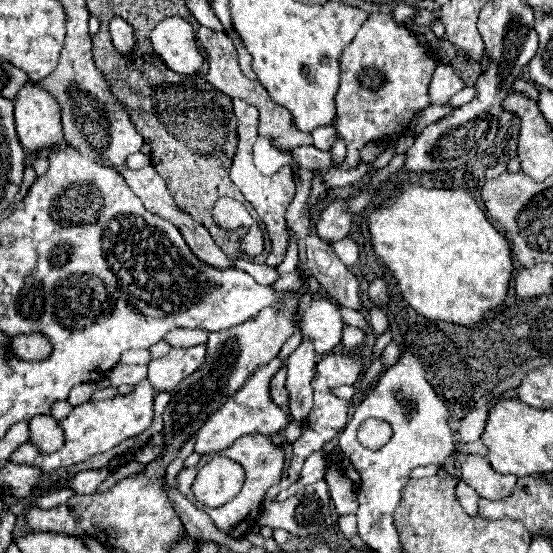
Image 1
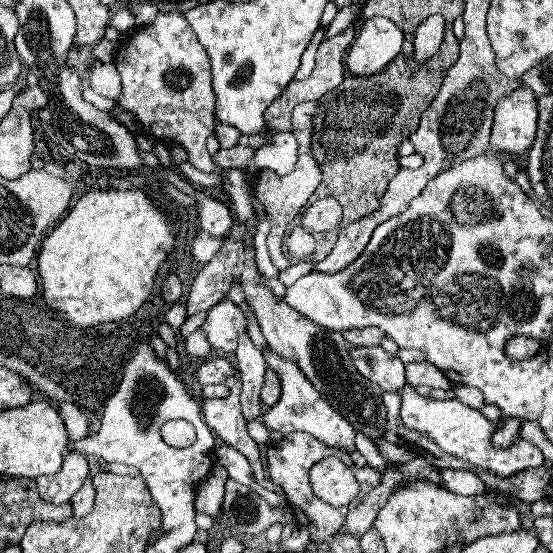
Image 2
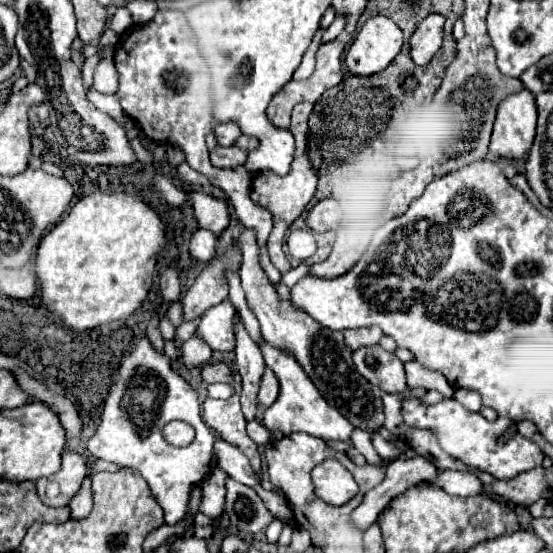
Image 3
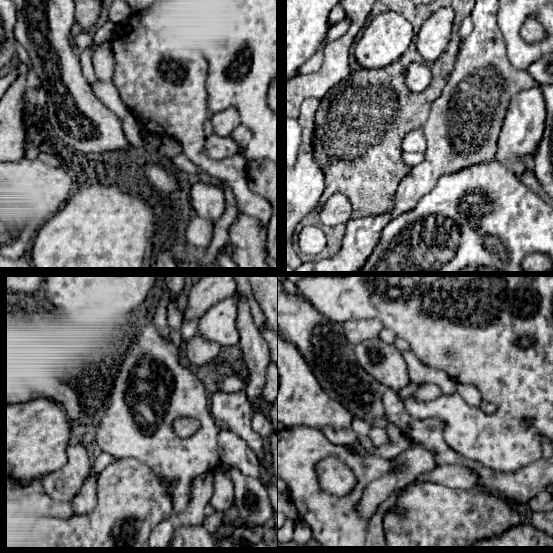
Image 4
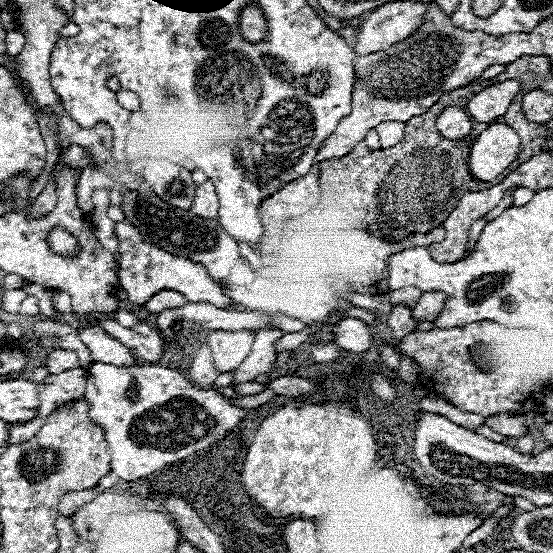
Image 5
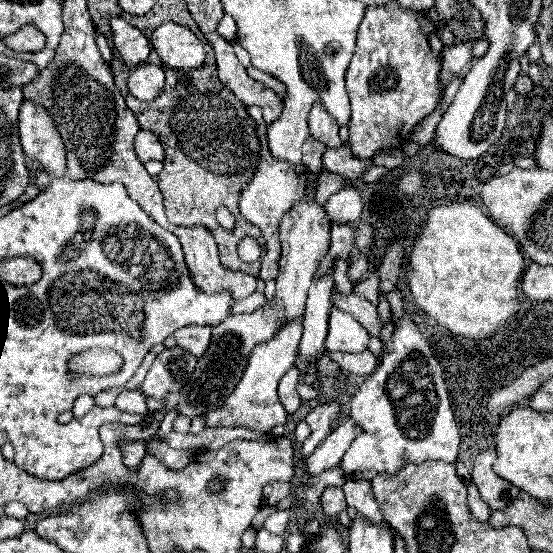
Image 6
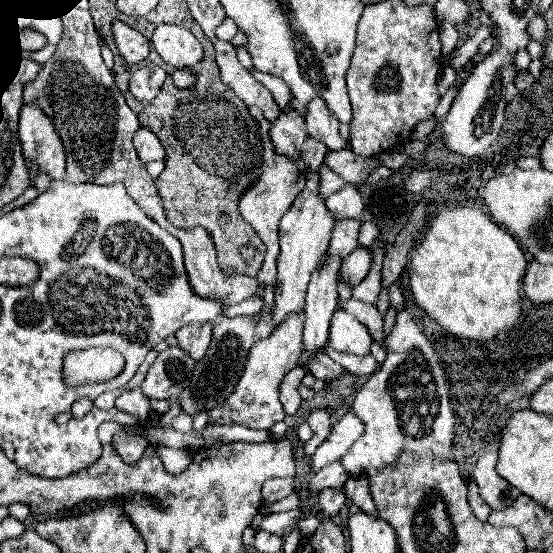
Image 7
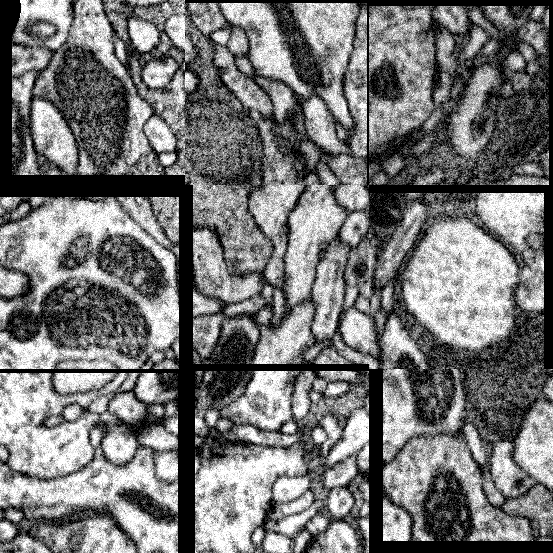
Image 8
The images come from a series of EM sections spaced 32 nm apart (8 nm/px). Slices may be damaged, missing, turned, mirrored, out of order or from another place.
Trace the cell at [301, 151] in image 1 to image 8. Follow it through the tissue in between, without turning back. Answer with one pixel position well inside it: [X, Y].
[353, 172]

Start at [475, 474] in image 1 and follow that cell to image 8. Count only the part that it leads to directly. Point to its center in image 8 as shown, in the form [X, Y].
[513, 481]

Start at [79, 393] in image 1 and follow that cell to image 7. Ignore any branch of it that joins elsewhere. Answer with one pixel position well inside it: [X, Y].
[81, 407]

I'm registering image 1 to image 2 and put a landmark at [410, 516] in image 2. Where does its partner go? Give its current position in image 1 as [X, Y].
[142, 516]

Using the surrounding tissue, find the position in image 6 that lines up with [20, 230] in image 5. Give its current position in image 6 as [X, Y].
[200, 526]

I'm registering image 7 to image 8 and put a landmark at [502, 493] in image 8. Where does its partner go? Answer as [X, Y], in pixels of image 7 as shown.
[488, 505]

